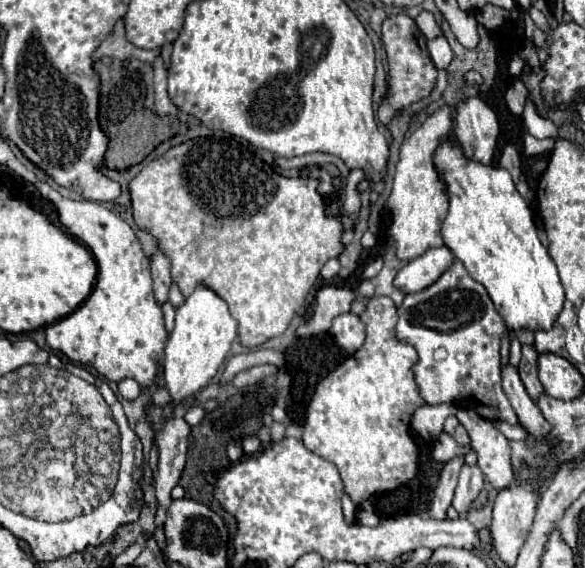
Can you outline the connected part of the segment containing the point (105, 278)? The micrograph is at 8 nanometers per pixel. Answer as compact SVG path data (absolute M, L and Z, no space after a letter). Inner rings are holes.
M29 173L27 181L33 183L39 193L59 209L61 225L91 249L99 269L97 283L89 299L71 315L45 327L47 345L55 351L61 351L75 363L93 367L109 381L131 377L143 389L151 387L155 383L157 363L163 359L167 331L161 305L153 297L149 259L143 255L139 239L121 217L101 207L99 203L87 199L65 199L45 181L39 181L35 173Z

